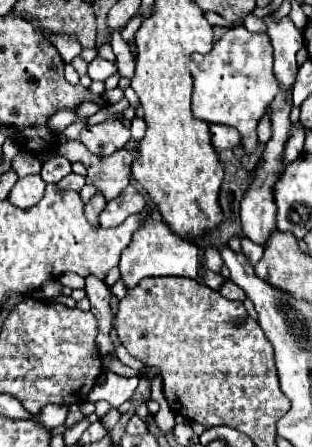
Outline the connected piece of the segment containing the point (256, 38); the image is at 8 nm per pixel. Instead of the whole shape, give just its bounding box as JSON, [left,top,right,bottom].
[191,27,281,153]

